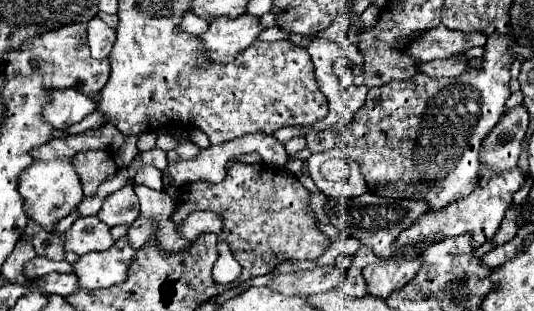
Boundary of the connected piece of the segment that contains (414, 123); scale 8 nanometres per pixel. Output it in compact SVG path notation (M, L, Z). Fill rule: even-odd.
M492 34L488 36L488 42L486 42L486 54L484 54L484 64L480 70L474 70L470 68L468 72L464 72L462 76L458 78L430 78L426 74L416 74L412 80L394 80L394 82L388 82L380 88L372 88L368 90L368 96L366 96L366 104L354 114L354 120L344 128L344 132L332 128L332 130L326 130L326 132L312 132L306 136L308 140L308 148L312 154L316 152L324 152L332 146L338 146L342 152L344 152L344 158L350 158L354 162L358 162L360 166L360 174L364 176L370 192L376 192L380 196L388 196L388 198L424 198L428 200L430 204L430 210L440 210L444 208L446 204L452 204L454 200L458 198L464 198L468 196L476 186L478 186L478 172L480 172L480 146L482 146L482 140L492 132L492 128L500 122L500 118L506 114L506 100L510 96L510 88L508 88L508 82L510 82L510 64L516 60L516 52L512 52L512 46L516 46L516 38L514 34ZM490 40L494 42L494 50L490 50Z

